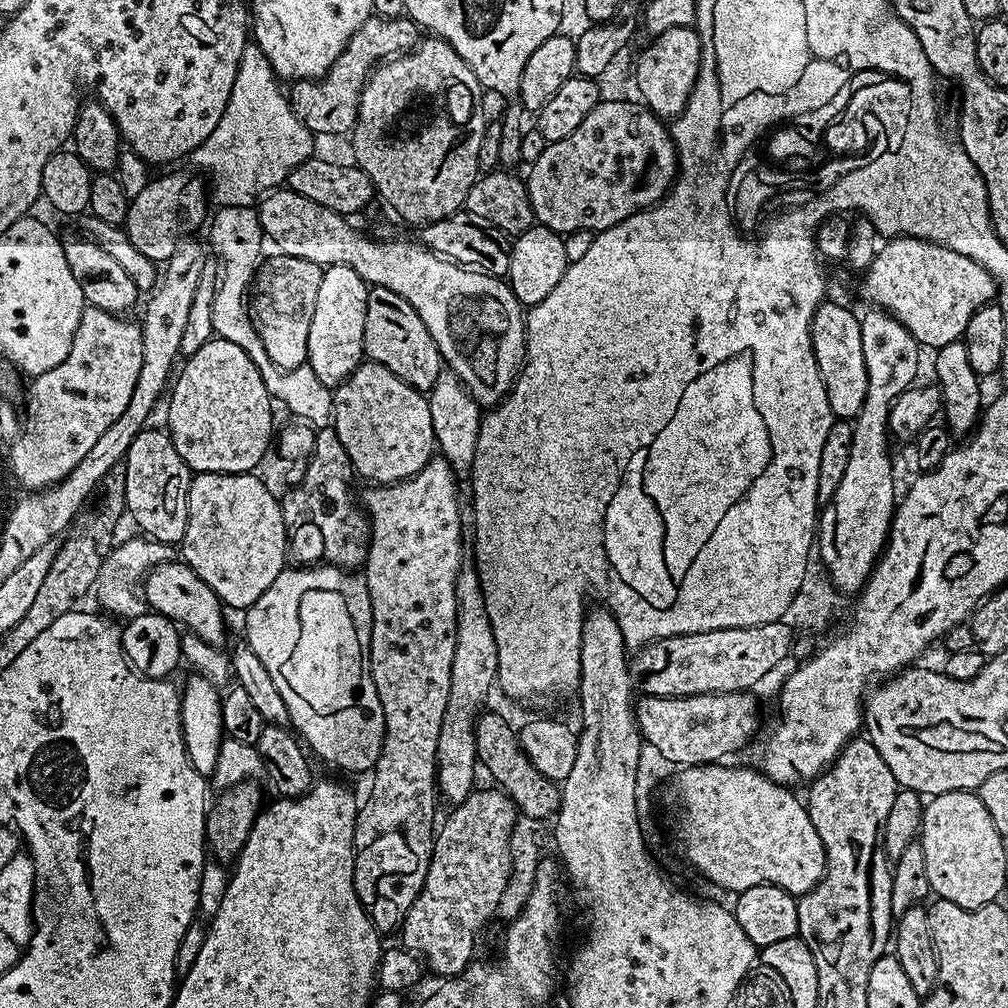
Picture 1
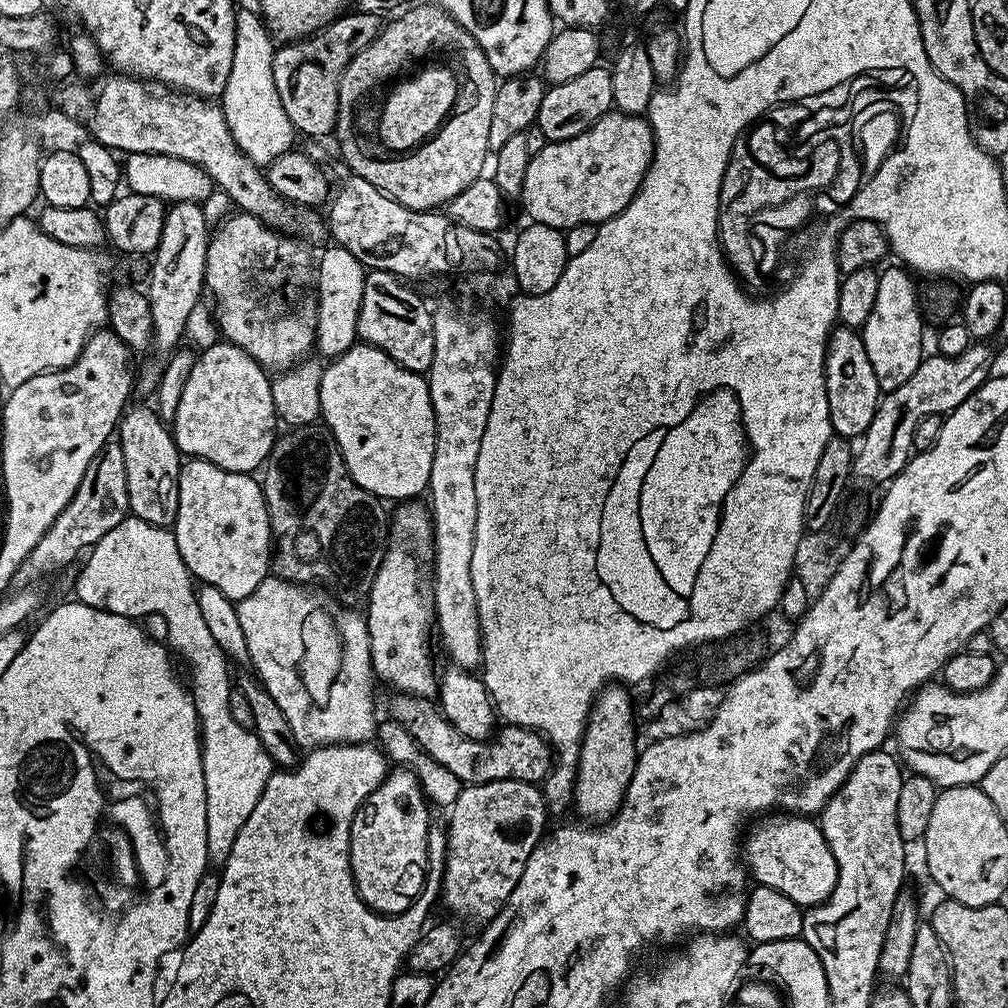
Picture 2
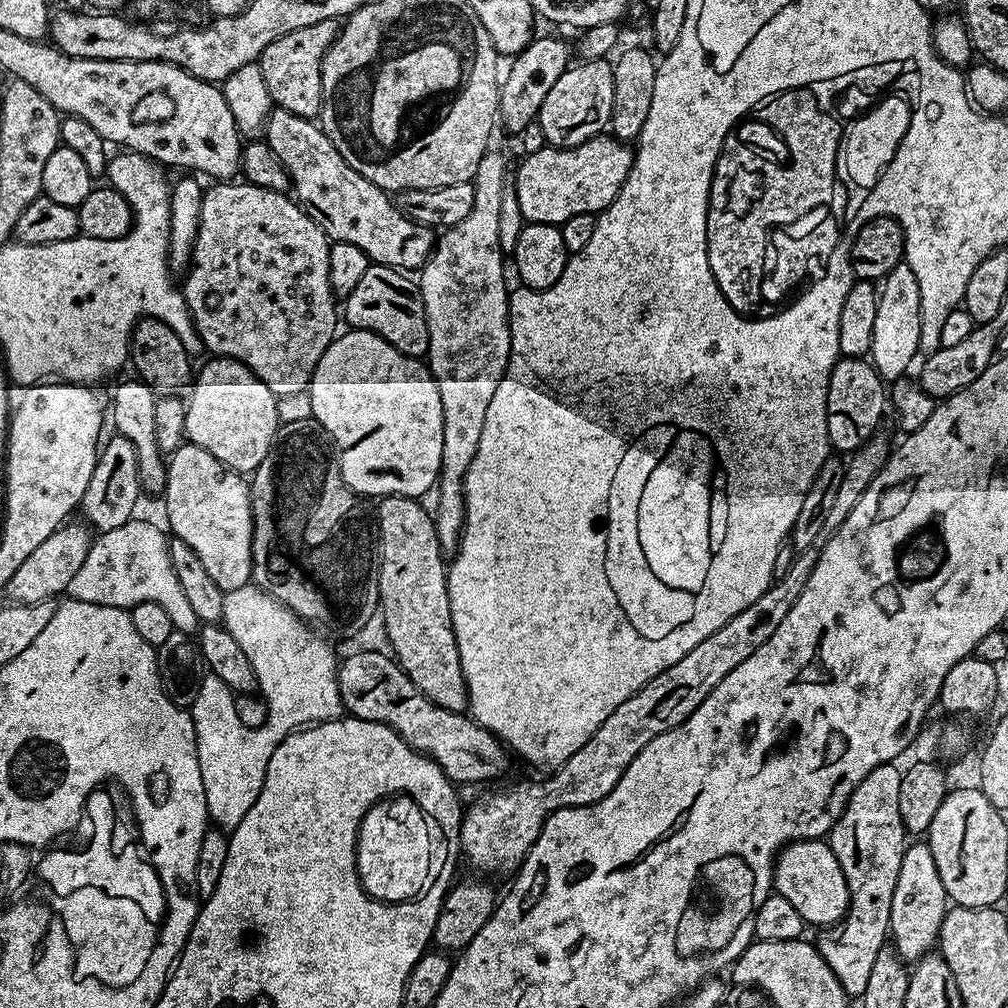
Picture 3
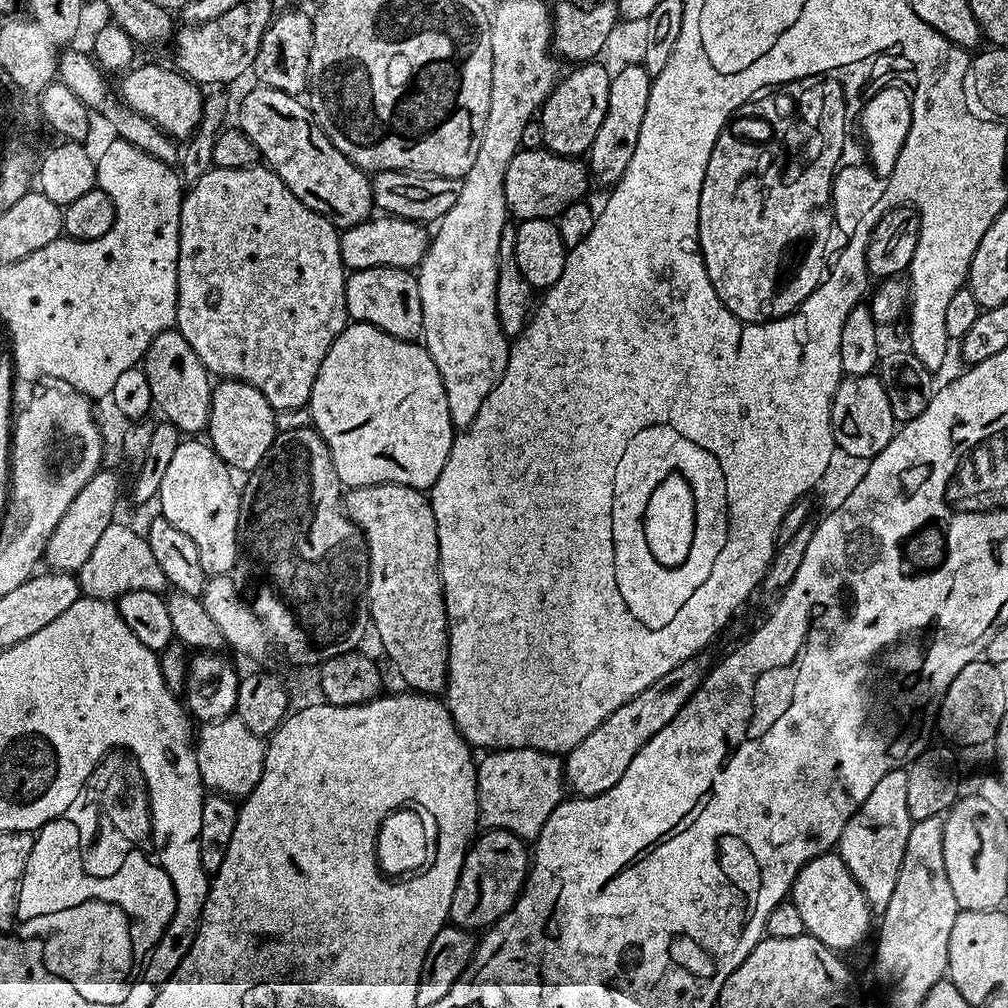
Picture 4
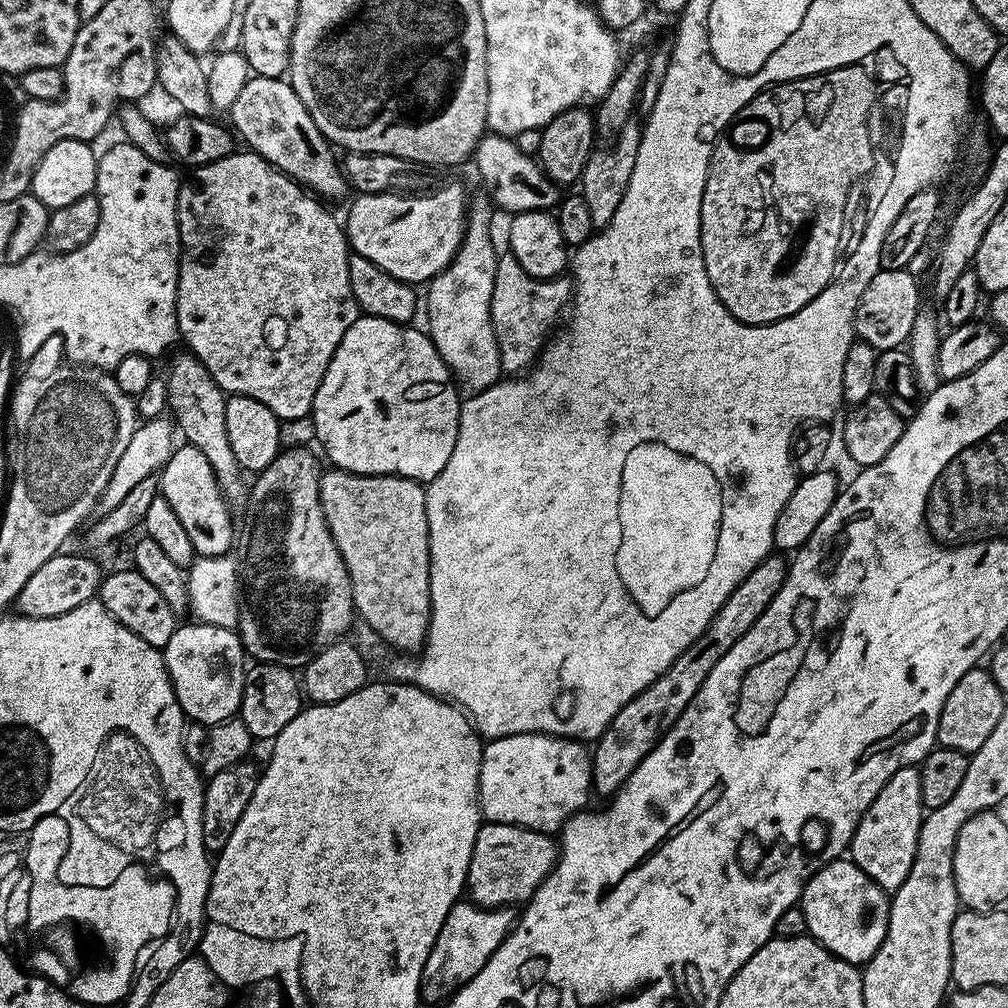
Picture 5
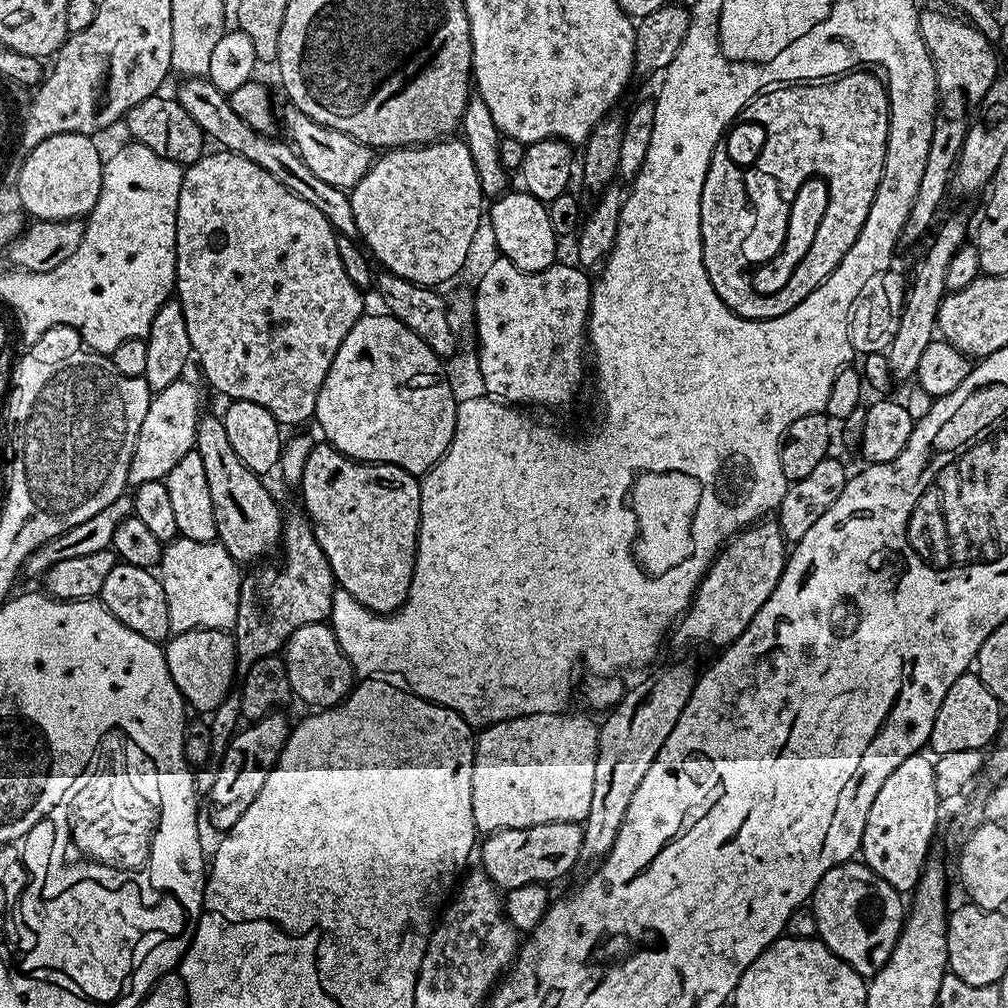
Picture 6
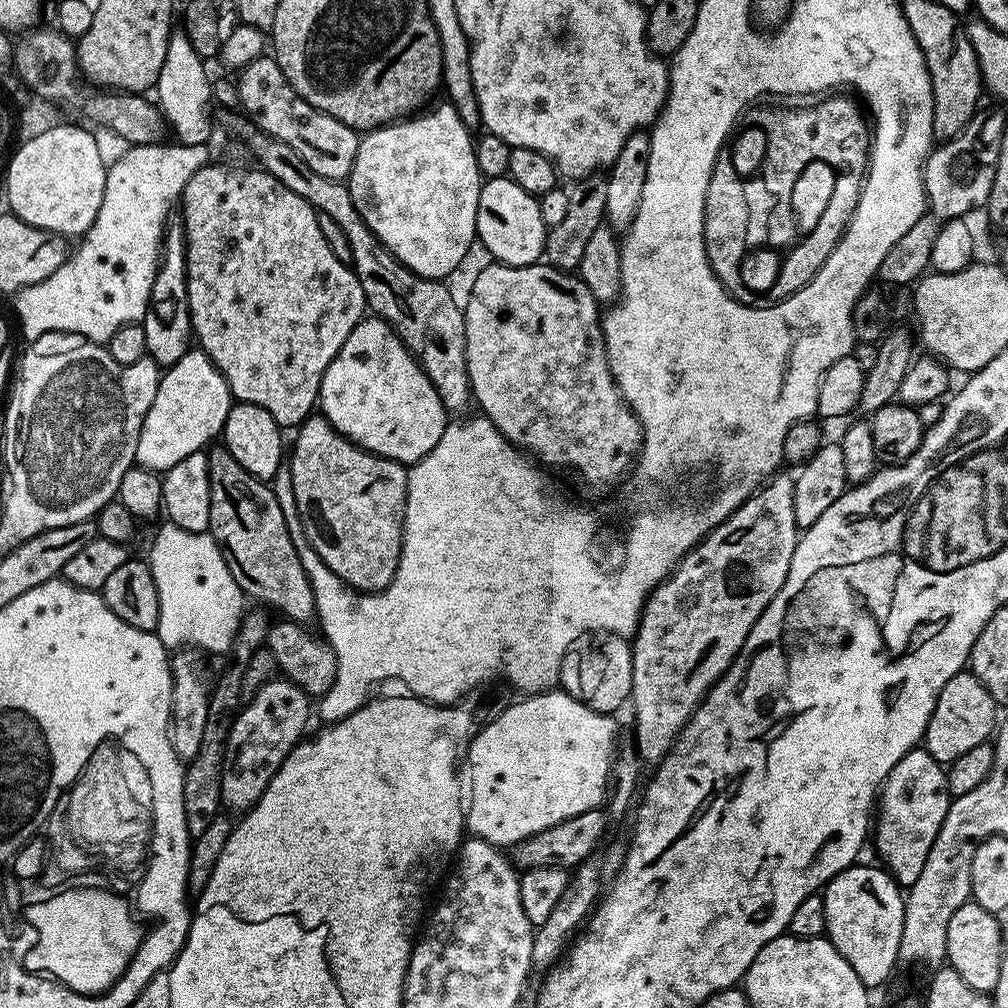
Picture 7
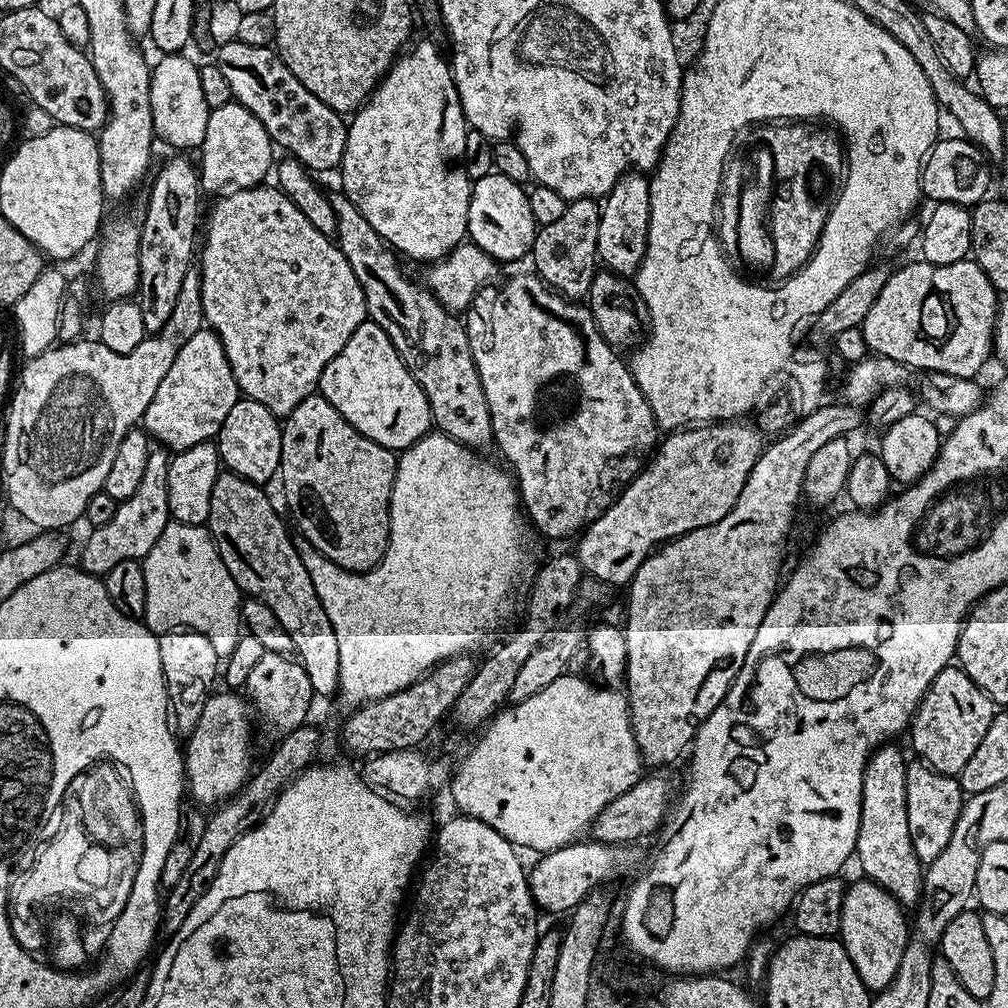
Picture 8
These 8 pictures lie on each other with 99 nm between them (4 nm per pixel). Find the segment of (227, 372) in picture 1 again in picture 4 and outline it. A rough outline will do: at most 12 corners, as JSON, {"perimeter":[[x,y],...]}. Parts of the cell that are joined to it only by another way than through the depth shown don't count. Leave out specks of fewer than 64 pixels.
{"perimeter":[[213,387],[206,436],[229,468],[255,470],[276,433],[257,388]]}

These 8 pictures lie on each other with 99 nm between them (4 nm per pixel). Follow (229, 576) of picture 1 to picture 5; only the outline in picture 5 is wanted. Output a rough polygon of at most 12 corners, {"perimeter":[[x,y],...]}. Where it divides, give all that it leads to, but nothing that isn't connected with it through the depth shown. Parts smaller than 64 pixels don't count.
{"perimeter":[[181,443],[159,491],[197,557],[228,556],[230,504],[206,455]]}

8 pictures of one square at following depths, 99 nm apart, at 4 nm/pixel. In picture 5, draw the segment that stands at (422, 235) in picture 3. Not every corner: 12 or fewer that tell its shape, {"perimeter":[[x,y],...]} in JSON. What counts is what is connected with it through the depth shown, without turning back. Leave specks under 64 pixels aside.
{"perimeter":[[253,75],[235,135],[325,201],[349,191],[287,79]]}

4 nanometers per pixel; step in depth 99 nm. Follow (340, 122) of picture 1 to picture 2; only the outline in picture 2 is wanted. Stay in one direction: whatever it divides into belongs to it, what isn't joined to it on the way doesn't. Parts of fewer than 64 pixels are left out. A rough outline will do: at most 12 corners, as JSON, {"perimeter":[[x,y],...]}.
{"perimeter":[[349,11],[277,47],[274,86],[293,129],[336,131],[346,66],[380,33]]}

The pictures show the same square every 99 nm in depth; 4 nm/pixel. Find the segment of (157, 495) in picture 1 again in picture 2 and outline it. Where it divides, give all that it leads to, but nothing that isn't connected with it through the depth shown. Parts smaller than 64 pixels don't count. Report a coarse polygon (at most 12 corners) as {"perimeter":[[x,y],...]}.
{"perimeter":[[153,407],[120,417],[131,515],[172,528],[182,453]]}

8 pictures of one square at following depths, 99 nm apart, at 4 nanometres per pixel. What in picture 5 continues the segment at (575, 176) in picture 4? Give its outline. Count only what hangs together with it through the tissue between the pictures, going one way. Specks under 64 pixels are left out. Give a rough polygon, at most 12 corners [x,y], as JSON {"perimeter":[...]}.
{"perimeter":[[485,134],[474,165],[491,203],[542,212],[562,192],[515,139]]}

